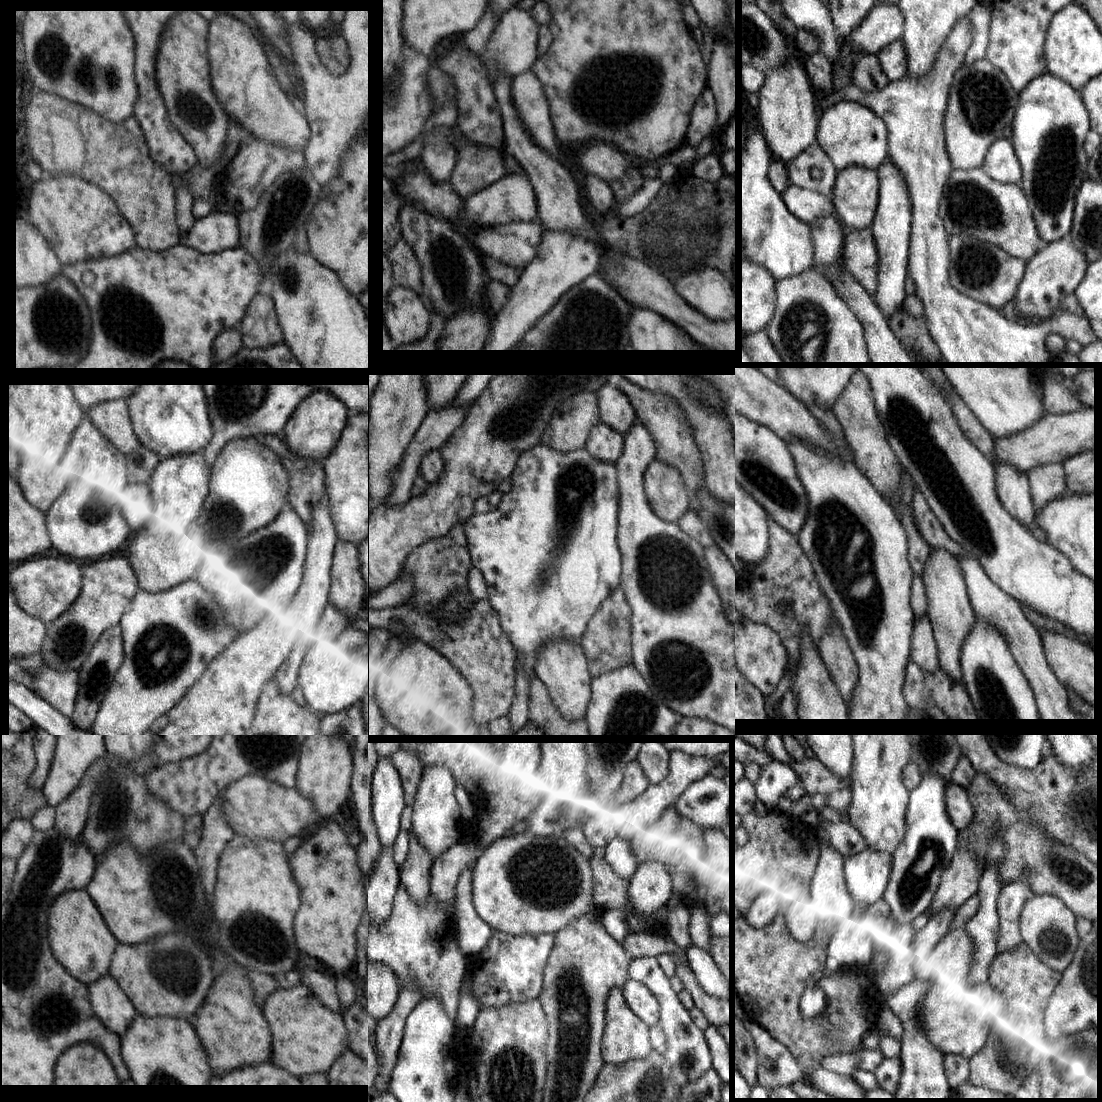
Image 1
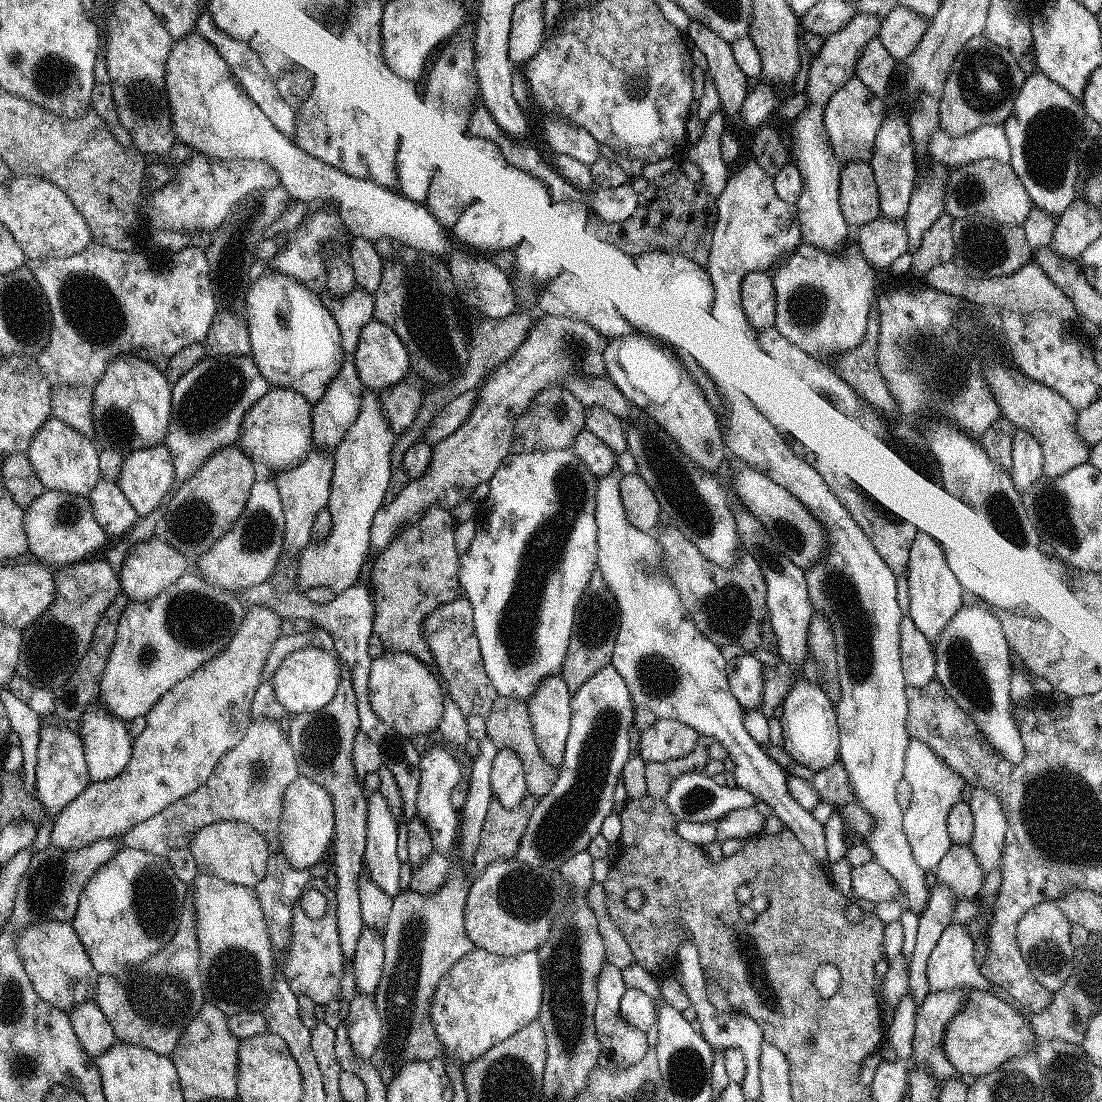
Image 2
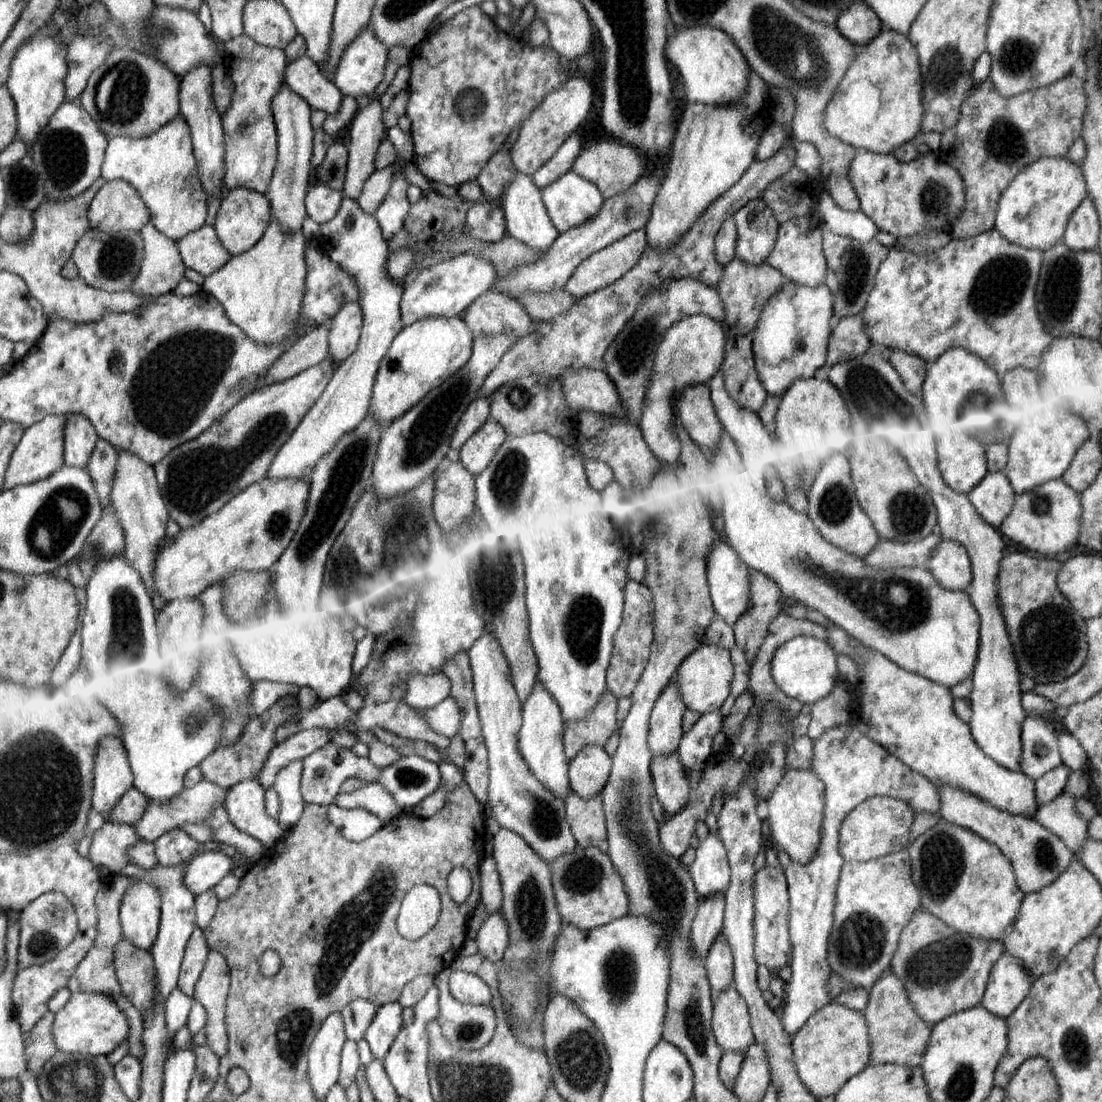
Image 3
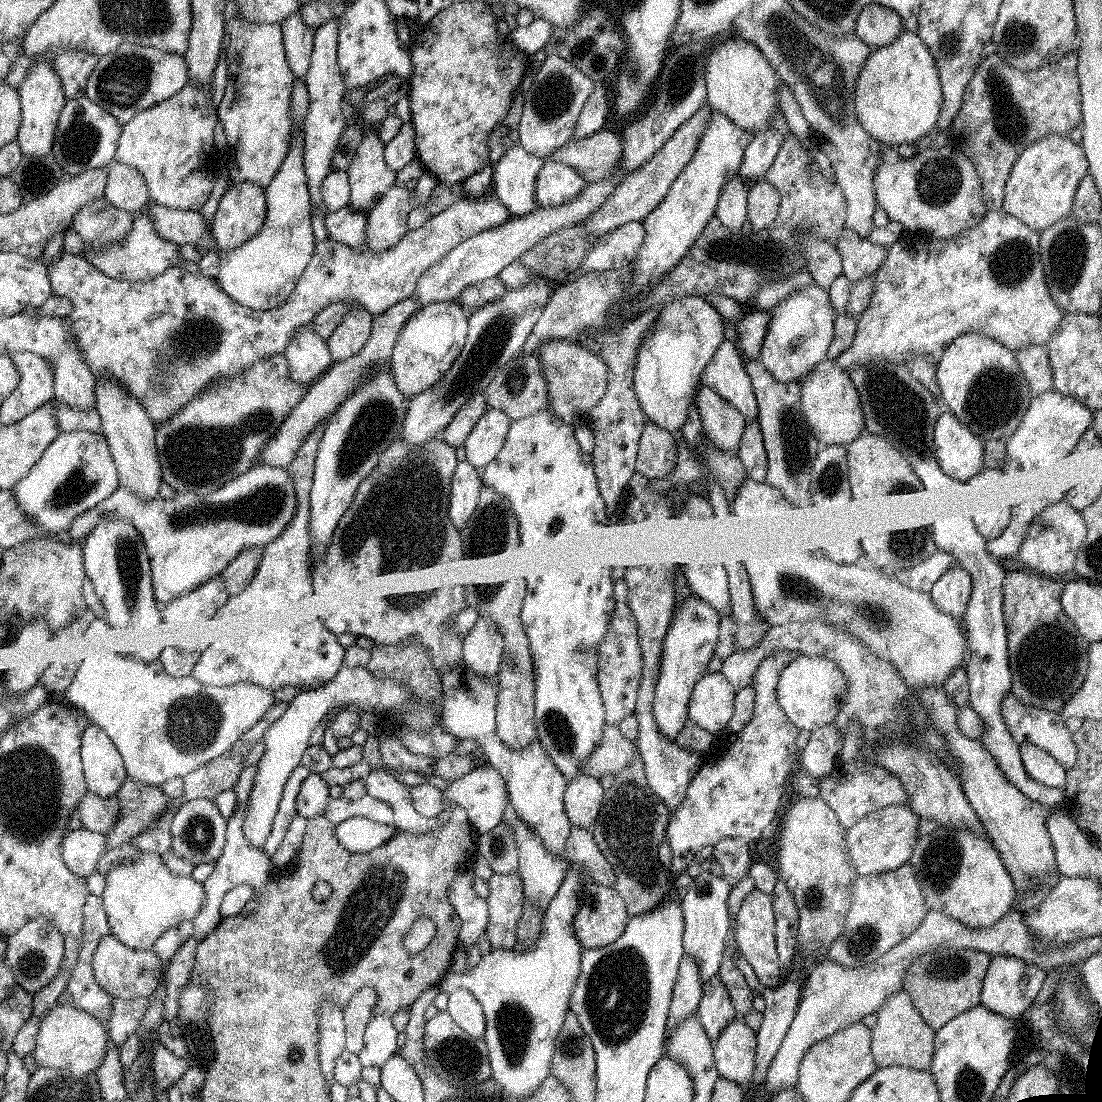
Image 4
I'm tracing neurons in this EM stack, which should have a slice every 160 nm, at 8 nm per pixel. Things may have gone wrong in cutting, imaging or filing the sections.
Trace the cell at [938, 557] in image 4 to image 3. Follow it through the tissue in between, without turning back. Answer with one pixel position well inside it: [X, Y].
[888, 554]

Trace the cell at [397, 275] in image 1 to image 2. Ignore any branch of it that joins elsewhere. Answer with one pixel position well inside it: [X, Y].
[367, 267]

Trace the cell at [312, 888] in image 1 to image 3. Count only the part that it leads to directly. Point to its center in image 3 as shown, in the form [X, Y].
[772, 947]

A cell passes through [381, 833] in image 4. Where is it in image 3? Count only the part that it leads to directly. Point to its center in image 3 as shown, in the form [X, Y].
[358, 825]

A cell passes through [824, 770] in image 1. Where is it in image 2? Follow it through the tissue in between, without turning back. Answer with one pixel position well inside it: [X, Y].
[832, 784]

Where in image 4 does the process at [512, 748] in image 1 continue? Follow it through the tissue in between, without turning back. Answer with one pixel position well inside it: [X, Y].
[586, 795]

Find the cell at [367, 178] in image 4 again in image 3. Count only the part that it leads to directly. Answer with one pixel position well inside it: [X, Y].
[367, 130]

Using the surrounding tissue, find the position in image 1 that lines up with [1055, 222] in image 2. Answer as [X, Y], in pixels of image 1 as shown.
[1055, 236]

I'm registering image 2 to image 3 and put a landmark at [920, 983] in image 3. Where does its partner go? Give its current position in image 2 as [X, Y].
[171, 1007]

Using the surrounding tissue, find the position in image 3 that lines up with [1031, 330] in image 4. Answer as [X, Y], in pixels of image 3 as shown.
[1026, 346]

